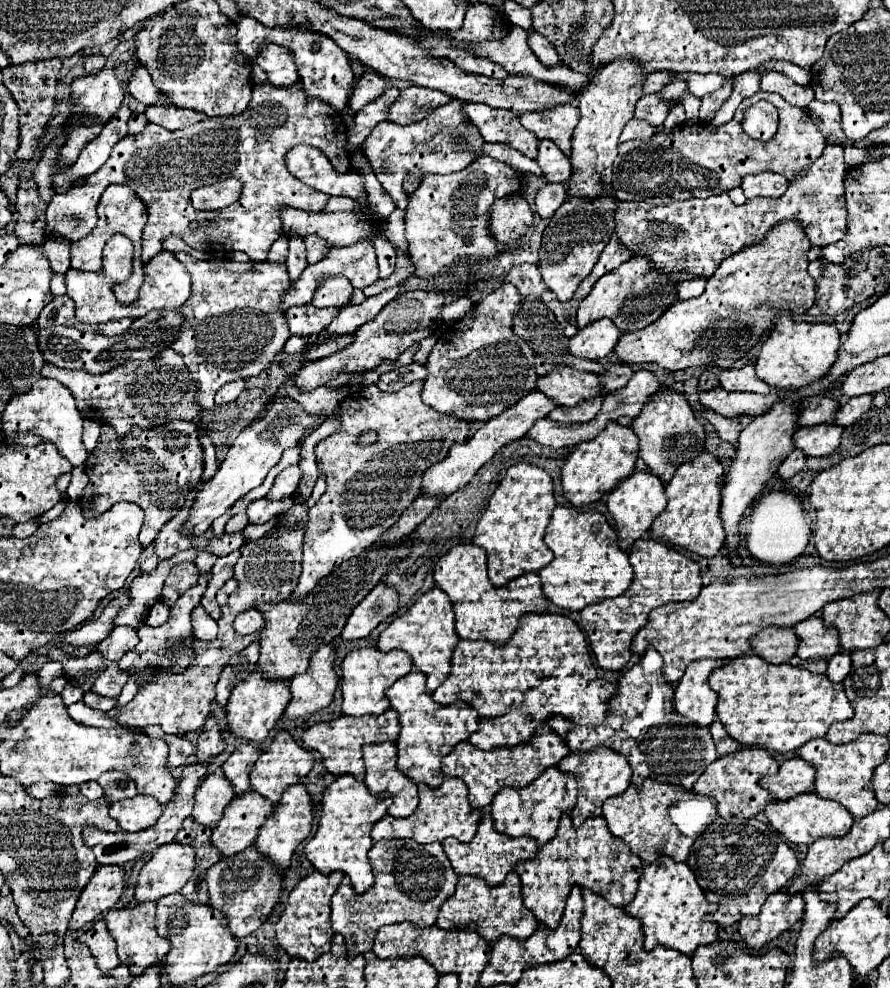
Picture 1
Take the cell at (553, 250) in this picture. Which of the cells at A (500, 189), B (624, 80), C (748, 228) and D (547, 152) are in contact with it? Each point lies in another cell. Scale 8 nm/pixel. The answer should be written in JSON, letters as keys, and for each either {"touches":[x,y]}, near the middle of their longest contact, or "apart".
{"A":"apart","B":{"touches":[589,197]},"C":{"touches":[613,219]},"D":"apart"}

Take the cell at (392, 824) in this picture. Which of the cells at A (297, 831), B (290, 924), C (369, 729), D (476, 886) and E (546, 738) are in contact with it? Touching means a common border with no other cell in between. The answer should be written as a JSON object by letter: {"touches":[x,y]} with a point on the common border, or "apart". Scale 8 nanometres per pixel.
{"A":"apart","B":"apart","C":"apart","D":"apart","E":{"touches":[467,790]}}

